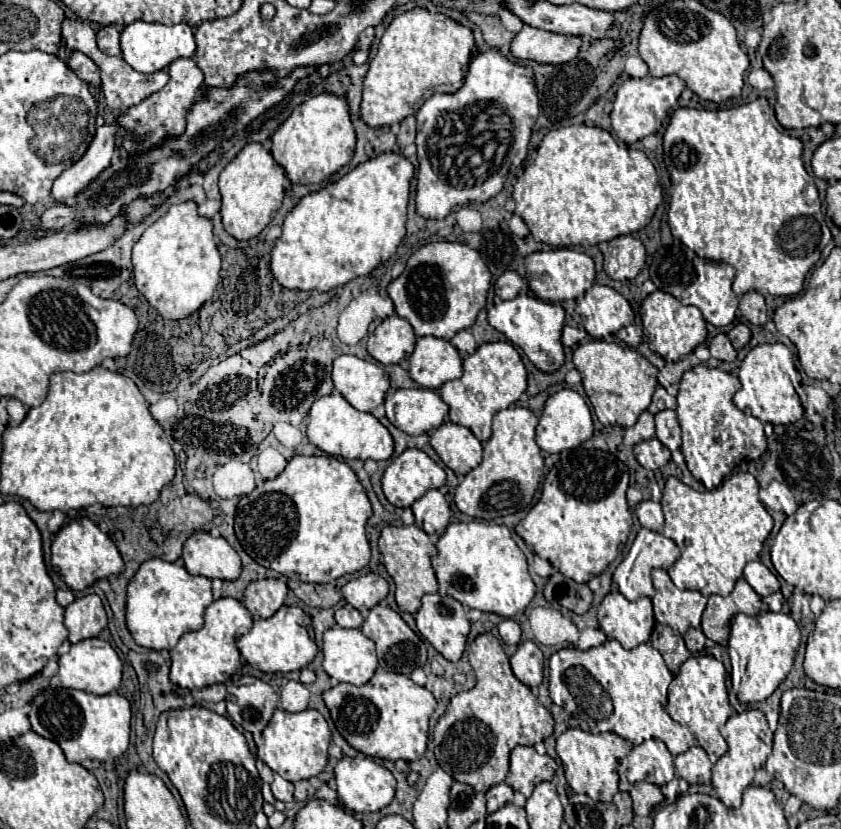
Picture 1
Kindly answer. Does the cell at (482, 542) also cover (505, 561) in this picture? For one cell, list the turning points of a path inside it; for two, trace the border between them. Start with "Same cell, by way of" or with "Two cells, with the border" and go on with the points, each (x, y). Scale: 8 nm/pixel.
Same cell, by way of (489, 556)

